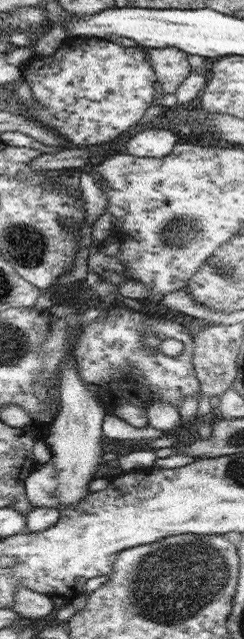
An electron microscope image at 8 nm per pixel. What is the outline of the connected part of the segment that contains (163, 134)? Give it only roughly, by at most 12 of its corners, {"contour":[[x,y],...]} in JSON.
{"contour":[[156,122],[124,142],[127,154],[163,158],[177,134]]}

